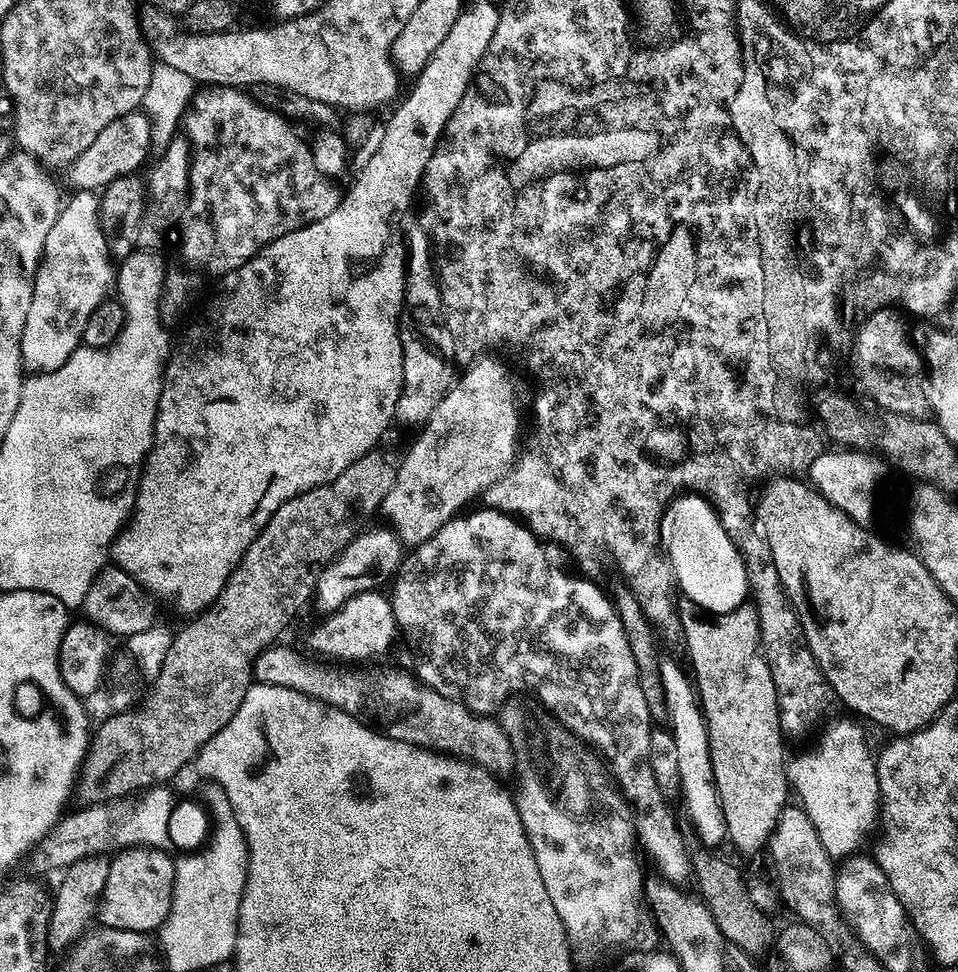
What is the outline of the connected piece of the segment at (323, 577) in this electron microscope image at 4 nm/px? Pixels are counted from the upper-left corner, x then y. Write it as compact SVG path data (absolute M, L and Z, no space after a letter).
M370 528L357 533L356 537L336 555L336 559L328 563L326 570L322 570L316 583L315 595L318 600L320 596L321 602L328 610L342 608L349 598L360 592L367 592L373 586L384 586L380 585L384 583L387 585L399 572L406 555L405 545L393 529L384 528Z

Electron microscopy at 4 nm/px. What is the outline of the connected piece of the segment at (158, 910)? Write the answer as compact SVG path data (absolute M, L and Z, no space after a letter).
M126 848L109 859L110 874L106 874L106 886L102 890L98 909L98 920L103 927L152 934L164 925L170 914L176 873L176 860L168 855L163 848Z

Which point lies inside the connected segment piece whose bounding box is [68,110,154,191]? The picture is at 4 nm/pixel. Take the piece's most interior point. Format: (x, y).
(120, 149)

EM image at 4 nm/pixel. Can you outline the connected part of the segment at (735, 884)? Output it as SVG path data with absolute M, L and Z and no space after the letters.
M703 846L697 847L690 856L690 872L696 875L696 888L699 899L708 907L718 930L726 934L730 942L734 942L742 951L756 954L760 944L764 944L772 934L767 926L756 917L756 904L748 897L748 888L740 877L740 872L728 860L723 860L716 850Z

